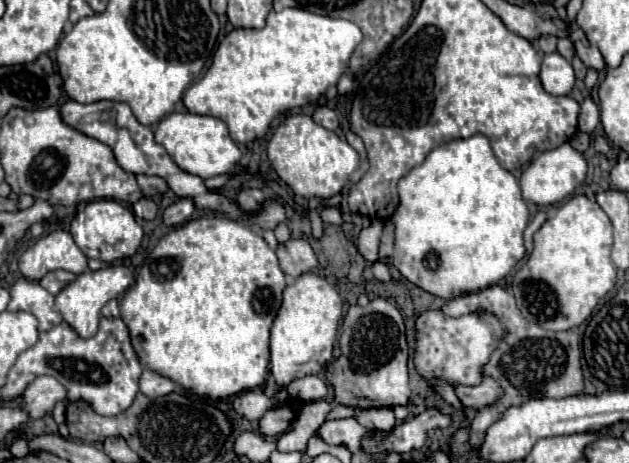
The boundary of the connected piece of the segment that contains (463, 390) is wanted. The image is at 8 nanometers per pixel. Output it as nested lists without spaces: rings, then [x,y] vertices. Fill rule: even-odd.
[[[482,376],[482,382],[478,386],[454,384],[454,392],[464,406],[482,408],[486,404],[492,404],[500,396],[502,390],[498,388],[496,380],[490,380],[490,376]]]

